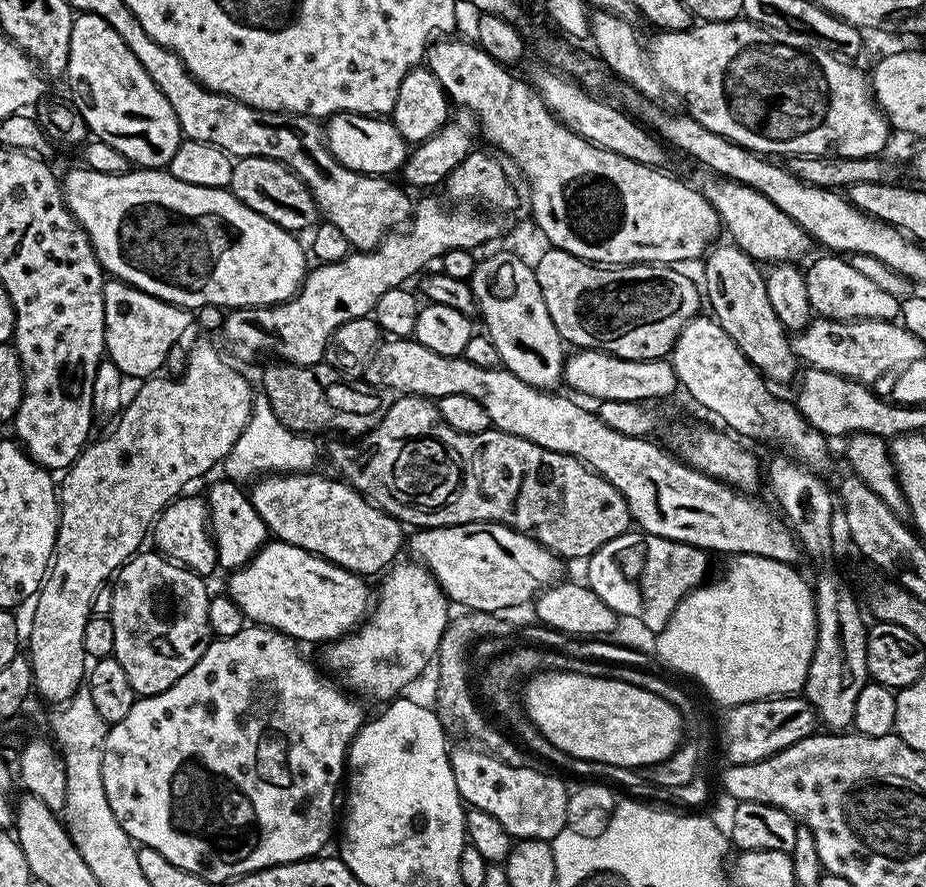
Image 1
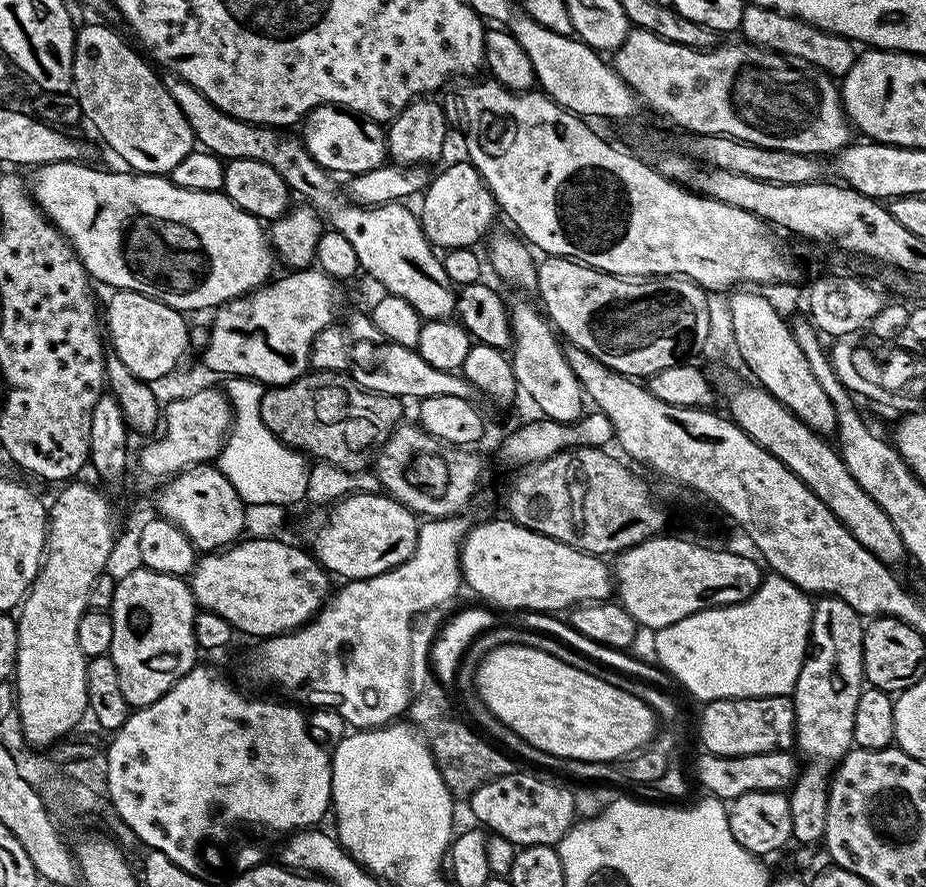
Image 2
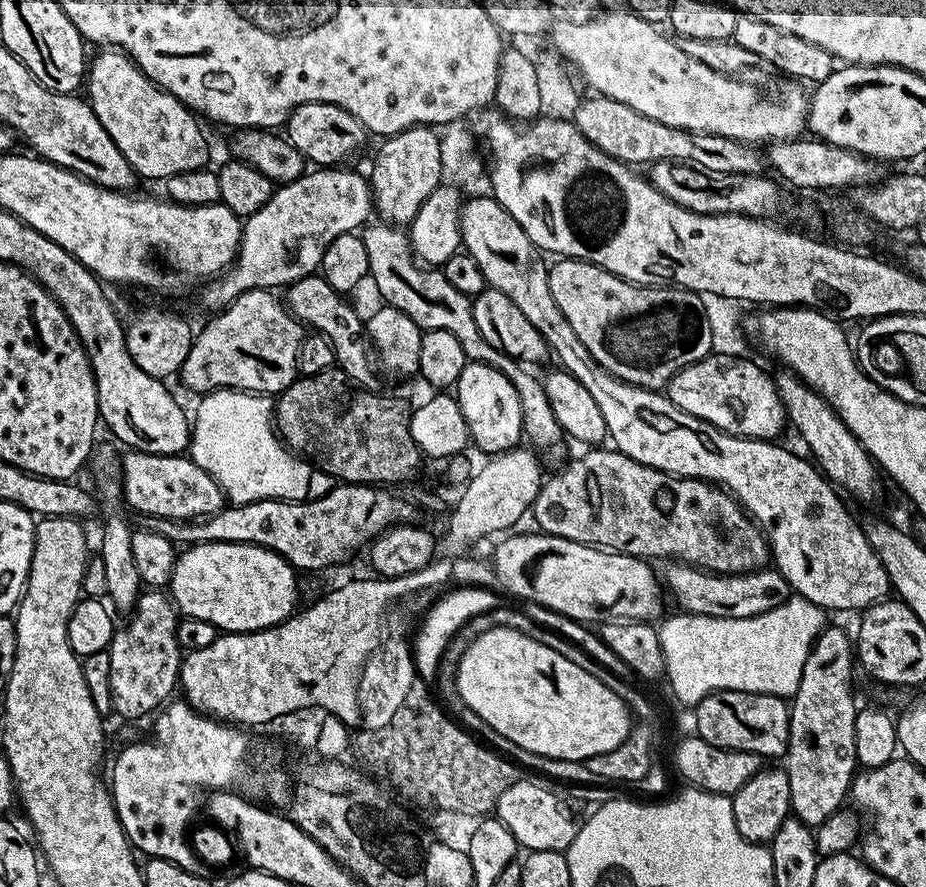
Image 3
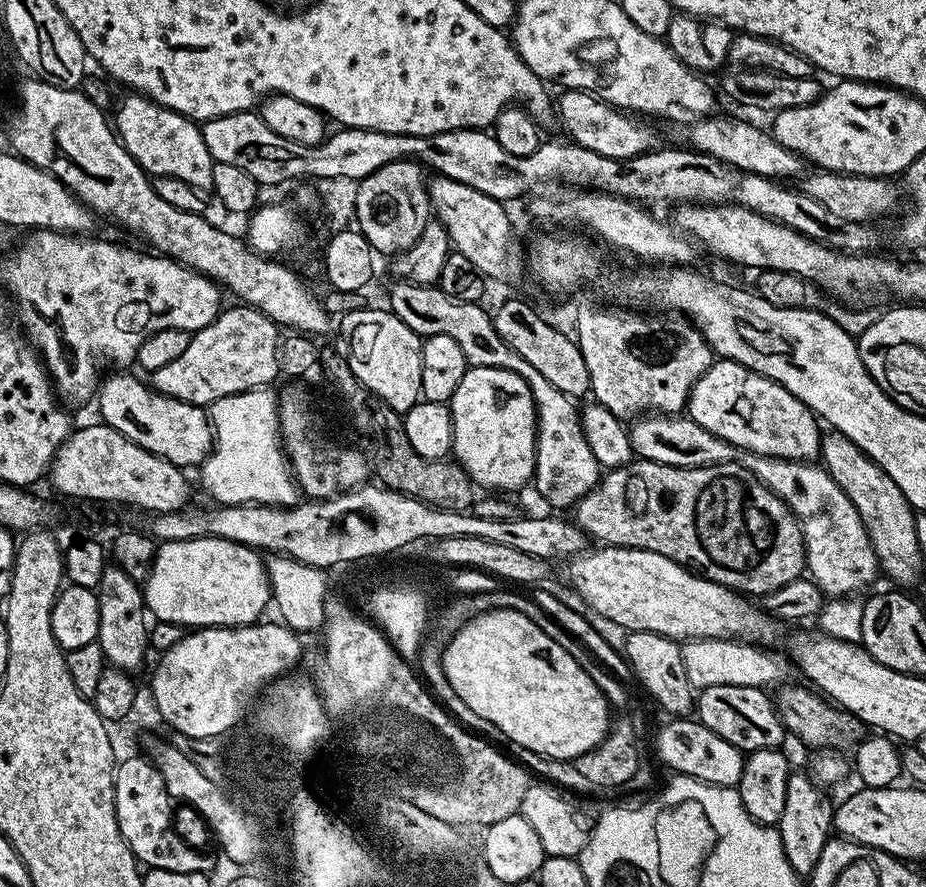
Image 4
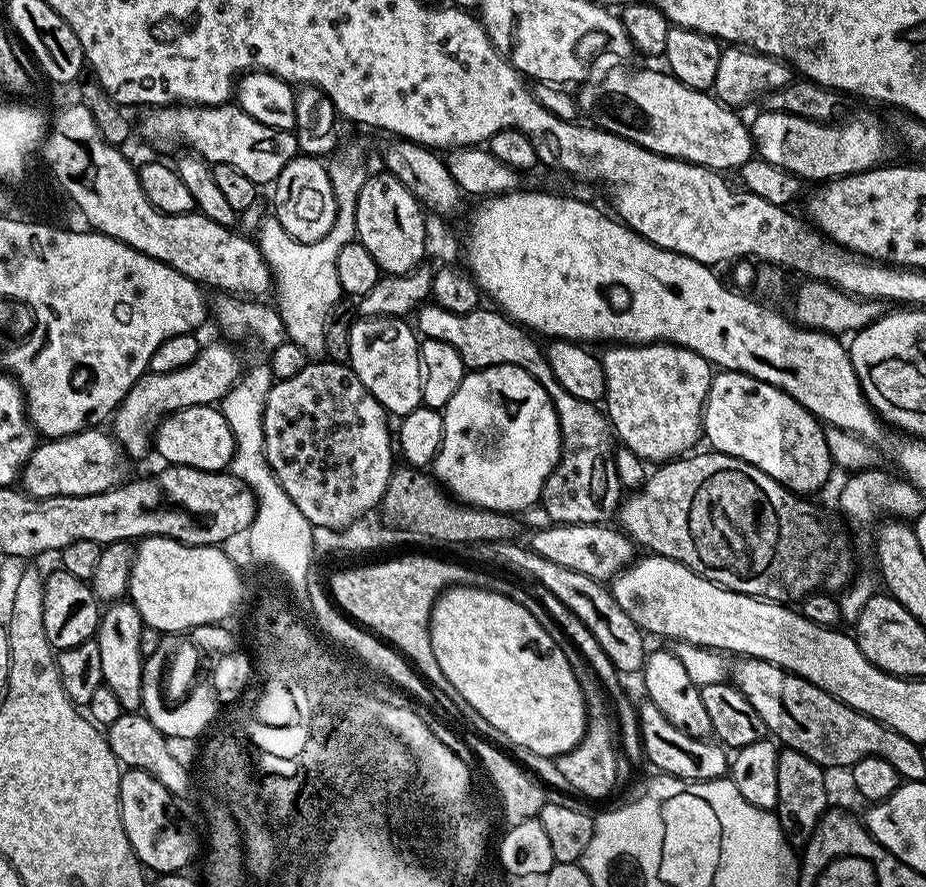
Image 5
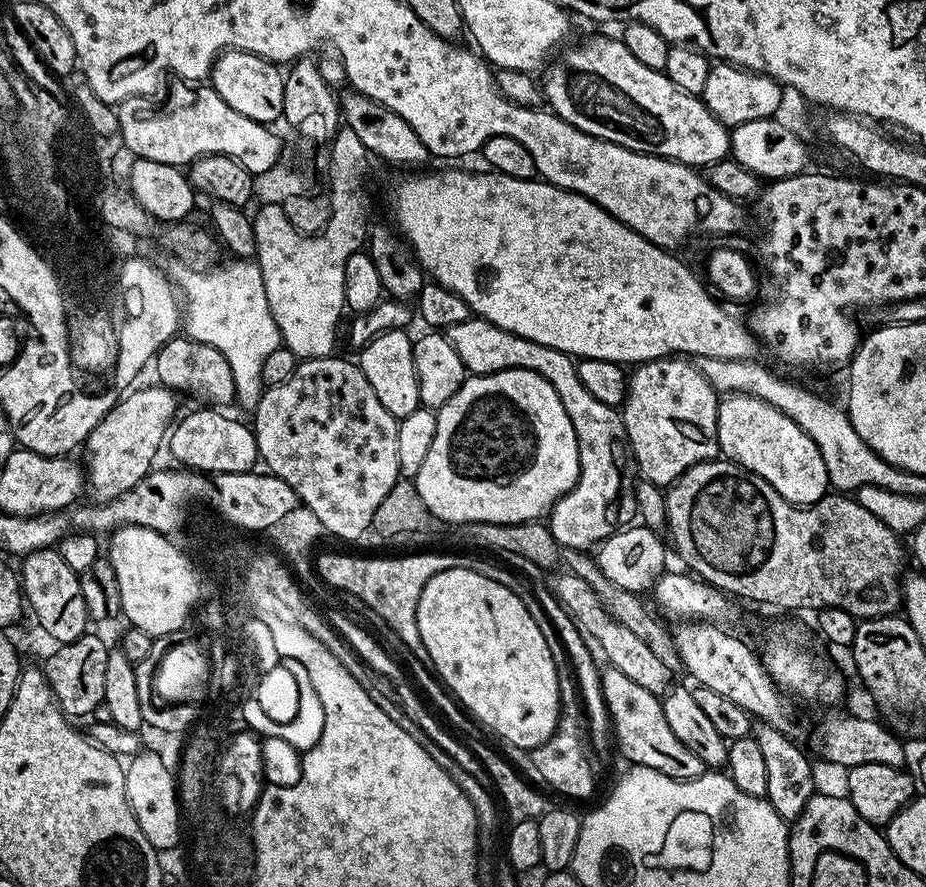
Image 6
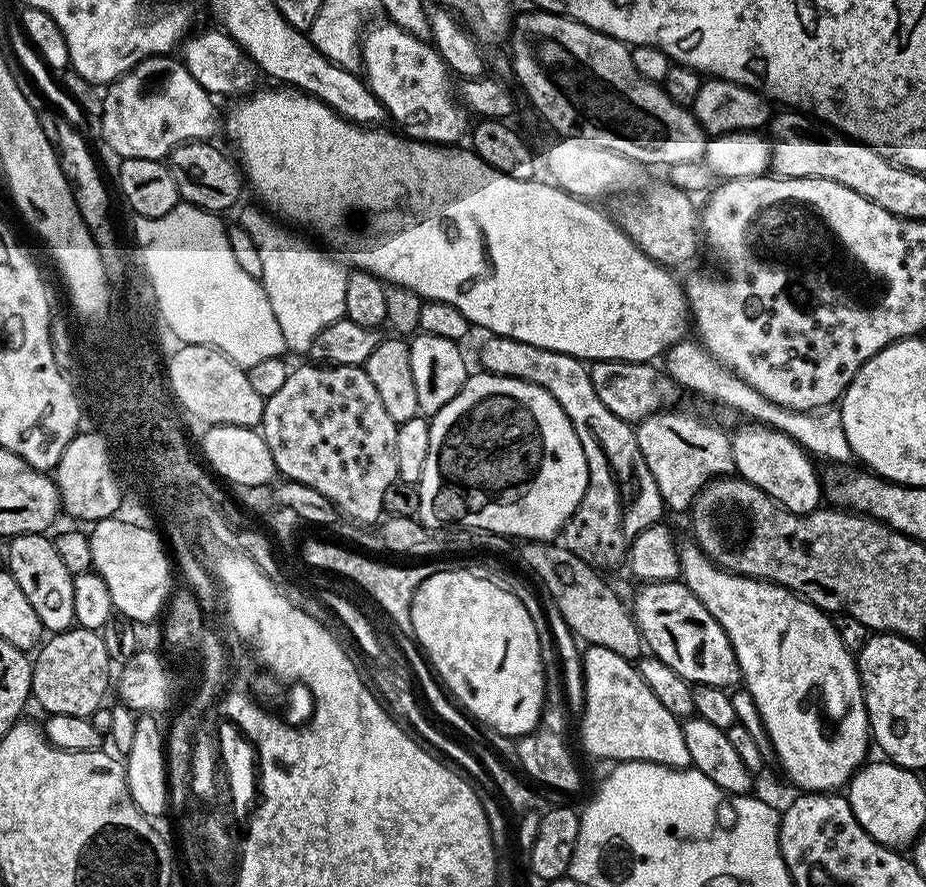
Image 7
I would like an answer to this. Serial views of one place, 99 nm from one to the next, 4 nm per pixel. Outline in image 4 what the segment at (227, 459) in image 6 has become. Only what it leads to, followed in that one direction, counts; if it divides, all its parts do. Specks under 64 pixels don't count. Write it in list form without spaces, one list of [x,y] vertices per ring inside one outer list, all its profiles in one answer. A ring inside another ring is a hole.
[[[112,376],[98,388],[99,419],[118,434],[130,438],[142,450],[158,454],[185,470],[204,463],[213,452],[212,422],[209,413],[199,404],[187,404],[178,398],[164,396],[144,384],[136,376]]]

